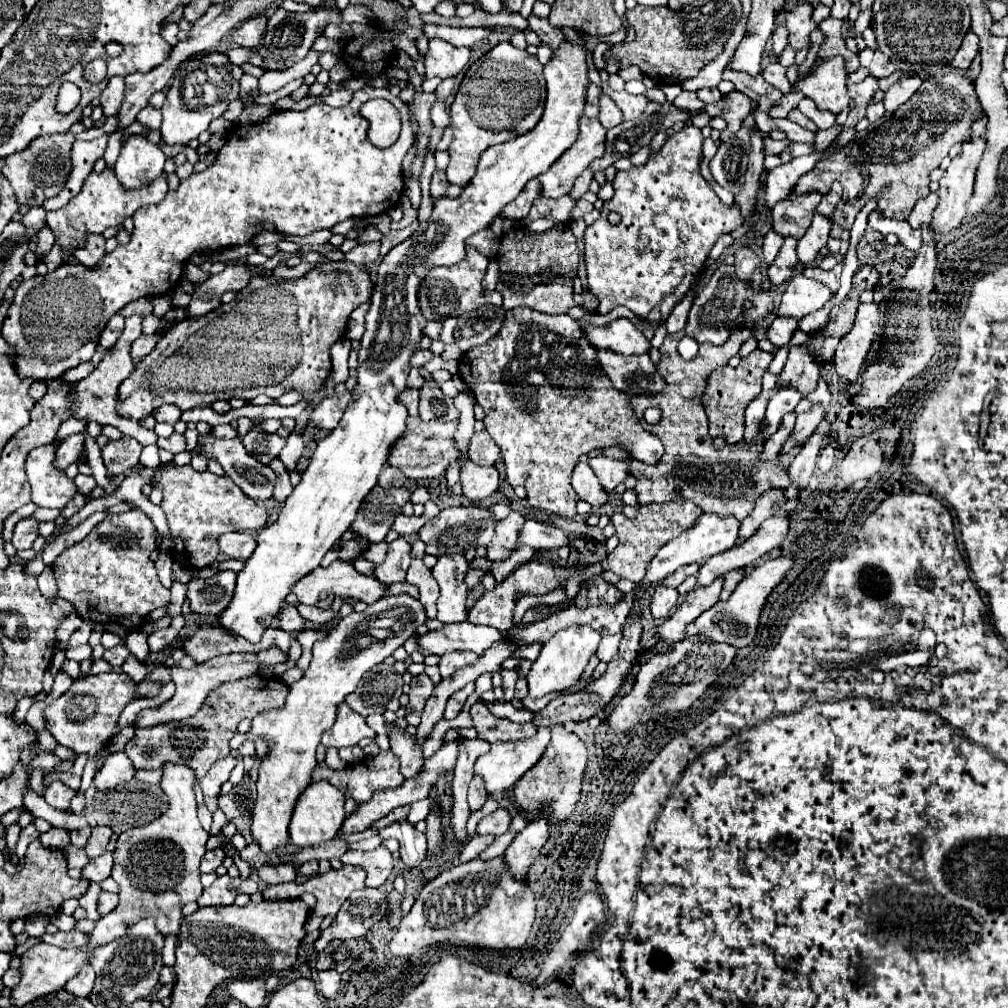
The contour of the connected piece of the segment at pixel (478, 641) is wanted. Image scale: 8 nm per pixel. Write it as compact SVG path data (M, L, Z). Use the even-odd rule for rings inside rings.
M469 622L445 624L441 630L431 630L423 636L417 634L417 646L429 654L443 656L451 650L471 650L481 656L485 648L501 640L507 632L497 632L491 626L473 626Z

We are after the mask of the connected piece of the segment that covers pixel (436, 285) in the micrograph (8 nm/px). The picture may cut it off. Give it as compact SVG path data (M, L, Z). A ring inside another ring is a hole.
M467 246L465 252L467 252L465 260L461 260L453 266L433 268L421 280L421 284L419 284L419 306L421 306L421 312L427 320L445 322L449 316L461 316L469 310L477 310L477 308L485 306L485 304L495 304L495 306L503 304L503 296L497 290L489 292L481 286L481 280L485 276L489 260L483 254L479 254L473 246Z

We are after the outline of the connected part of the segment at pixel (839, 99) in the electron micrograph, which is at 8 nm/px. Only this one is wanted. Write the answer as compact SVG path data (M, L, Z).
M817 58L813 72L801 80L801 92L815 102L819 110L829 110L839 114L847 104L847 72L845 60L837 58Z

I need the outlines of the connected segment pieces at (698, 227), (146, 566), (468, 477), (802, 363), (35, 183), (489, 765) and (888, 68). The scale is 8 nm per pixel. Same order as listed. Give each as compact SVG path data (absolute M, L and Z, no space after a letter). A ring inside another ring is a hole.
M685 126L683 130L671 134L671 136L667 138L665 146L663 146L659 152L653 152L651 158L649 158L649 162L647 162L645 166L641 166L641 168L631 168L631 170L627 170L627 172L617 172L617 176L615 176L615 180L613 180L615 196L613 196L609 202L603 204L603 208L601 208L601 218L599 218L597 222L593 222L591 226L587 226L585 236L583 236L583 246L585 246L583 254L585 254L585 266L587 266L587 284L589 284L591 294L599 300L599 308L597 308L599 314L607 314L607 312L611 312L615 306L627 306L635 316L639 316L639 318L643 318L643 320L649 320L649 322L665 322L667 316L671 314L673 306L683 300L683 296L691 290L691 286L693 286L693 282L697 280L697 276L705 270L705 262L707 262L709 252L711 252L713 244L717 242L717 238L723 236L723 234L729 234L729 232L737 230L737 228L743 224L743 222L741 222L743 218L741 218L739 206L737 206L737 204L725 206L725 204L717 198L717 194L711 190L709 182L701 176L701 172L699 172L701 146L703 146L703 134L701 134L701 130L699 130L697 126ZM611 210L615 210L615 212L621 214L621 222L619 222L617 226L611 226L611 224L607 222L607 216L609 216Z
M127 510L103 518L97 528L79 544L63 550L53 562L59 596L75 606L83 620L117 622L137 630L155 608L169 606L169 590L157 578L149 554L157 548L155 526L141 510Z
M467 452L459 454L459 462L463 496L467 496L469 500L483 500L499 488L499 472L495 466L477 466L467 458Z
M803 344L791 346L787 364L779 376L777 386L789 386L807 396L809 392L815 390L817 380L819 380L819 364L811 358L809 350Z
M65 132L55 138L45 136L41 140L33 140L33 144L19 154L13 154L5 158L5 166L1 174L11 182L17 202L27 204L27 206L41 206L47 198L57 196L71 172L71 146L75 142L75 134Z
M539 728L533 738L521 738L521 740L509 740L509 742L491 744L491 750L477 760L475 774L483 776L485 788L487 788L489 794L509 790L529 768L533 768L541 760L543 752L545 752L545 748L549 744L549 740L551 740L549 728Z
M877 48L877 50L875 50L875 56L873 56L873 62L871 62L871 66L869 66L869 72L871 72L871 76L875 76L875 78L885 78L885 76L897 72L897 68L895 68L895 66L891 64L891 60Z

